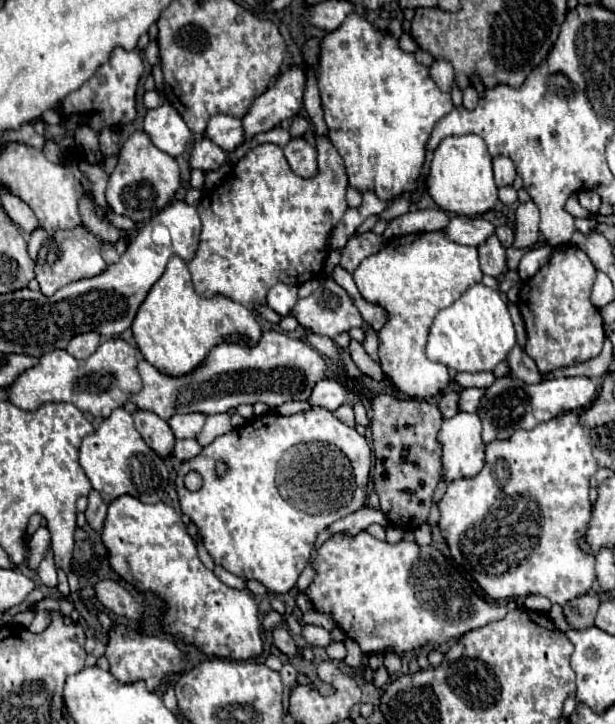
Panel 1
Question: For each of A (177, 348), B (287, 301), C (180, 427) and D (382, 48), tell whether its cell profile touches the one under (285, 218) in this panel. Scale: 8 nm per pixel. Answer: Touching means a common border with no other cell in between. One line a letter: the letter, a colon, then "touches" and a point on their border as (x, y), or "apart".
A: touches (216, 295)
B: touches (274, 285)
C: apart
D: touches (341, 158)

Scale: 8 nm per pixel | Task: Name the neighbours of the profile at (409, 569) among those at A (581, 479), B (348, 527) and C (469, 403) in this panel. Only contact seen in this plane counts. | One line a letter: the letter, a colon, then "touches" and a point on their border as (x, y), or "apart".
A: touches (500, 601)
B: touches (341, 535)
C: apart

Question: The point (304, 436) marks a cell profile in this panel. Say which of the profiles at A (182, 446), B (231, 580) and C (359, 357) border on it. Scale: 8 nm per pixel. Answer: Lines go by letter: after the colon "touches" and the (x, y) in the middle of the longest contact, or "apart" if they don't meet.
A: touches (194, 455)
B: touches (231, 572)
C: apart

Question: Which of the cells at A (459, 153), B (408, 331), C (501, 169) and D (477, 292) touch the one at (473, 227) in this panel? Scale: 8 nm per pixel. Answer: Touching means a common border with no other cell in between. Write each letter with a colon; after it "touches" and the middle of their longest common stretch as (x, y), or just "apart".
A: touches (465, 215)
B: touches (456, 241)
C: apart
D: apart

